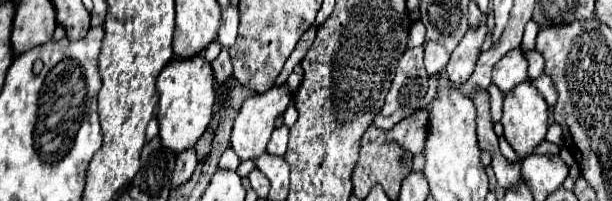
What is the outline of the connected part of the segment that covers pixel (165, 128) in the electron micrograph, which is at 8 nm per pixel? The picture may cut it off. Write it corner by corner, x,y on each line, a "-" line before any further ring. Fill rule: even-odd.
196,54
186,60
182,58
170,60
156,80
156,90
160,96
156,118
160,124
158,136
162,138
162,144
172,152
182,152
194,146
212,120
216,94
214,94
214,74
210,62
202,54

